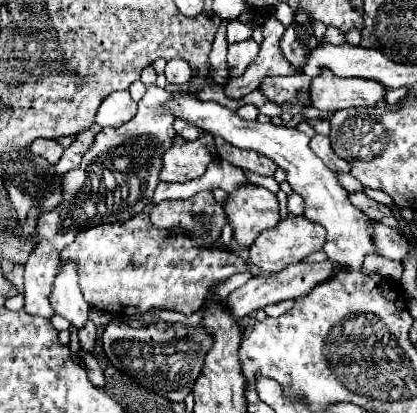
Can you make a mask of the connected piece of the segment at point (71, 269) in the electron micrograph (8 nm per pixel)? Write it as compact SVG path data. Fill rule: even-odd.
M64 261L58 265L56 279L50 293L50 303L54 311L66 317L76 329L80 329L86 323L90 307L80 293L78 265L74 261Z

